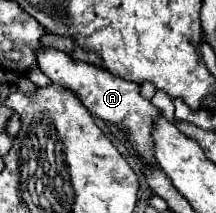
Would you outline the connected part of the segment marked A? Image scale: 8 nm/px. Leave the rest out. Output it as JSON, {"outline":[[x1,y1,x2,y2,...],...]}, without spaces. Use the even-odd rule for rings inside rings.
{"outline":[[40,48,36,50,36,62,38,68,58,86,72,90,74,94,78,94,78,98,82,100,82,104,94,114,100,116,102,120,114,122,118,126,122,126,124,130,128,130,128,134,132,136,132,144,138,150,138,156,144,162,156,162,154,154,152,154,152,122,158,116,158,110,152,106,150,100,144,100,140,94,140,86,136,82,118,78,114,74,110,74,104,68,92,66,92,64,84,64,84,62,76,62,72,58,68,58,68,54,54,50,54,48]]}

